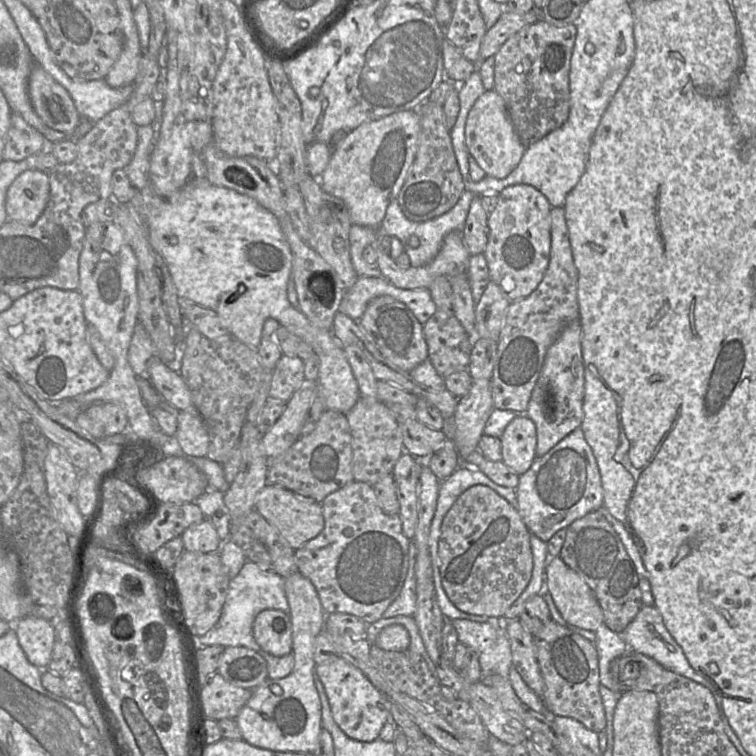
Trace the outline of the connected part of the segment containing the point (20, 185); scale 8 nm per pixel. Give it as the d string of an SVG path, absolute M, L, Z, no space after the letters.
M39 170L21 173L6 194L8 220L30 226L36 223L47 206L50 196L49 175Z

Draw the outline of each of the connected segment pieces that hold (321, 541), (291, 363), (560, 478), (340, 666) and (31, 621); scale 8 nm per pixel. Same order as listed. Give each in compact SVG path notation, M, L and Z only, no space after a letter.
M353 480L327 495L321 506L324 529L317 537L295 550L297 570L316 588L326 615L347 613L370 625L382 618L404 586L411 540L403 533L400 515L385 513L378 504L374 487L368 483Z
M282 355L272 372L269 397L287 402L304 381L304 360Z
M576 428L546 454L536 457L522 475L515 488L518 512L529 529L544 542L560 529L566 529L574 520L603 506L601 477L592 449L581 428Z
M337 657L316 665L315 674L324 686L332 716L351 739L372 742L379 738L383 726L390 721L390 701L354 665Z
M26 616L13 629L29 662L40 669L47 668L56 642L54 626L45 619Z

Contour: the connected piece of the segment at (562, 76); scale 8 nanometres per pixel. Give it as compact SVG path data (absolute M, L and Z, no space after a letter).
M539 19L512 35L494 56L493 89L503 98L514 129L525 147L560 128L569 117L569 70L576 33L573 23L555 26Z

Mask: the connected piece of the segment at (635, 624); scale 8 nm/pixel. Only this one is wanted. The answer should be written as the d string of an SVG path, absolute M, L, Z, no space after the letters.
M642 605L636 617L622 632L622 637L630 650L644 654L662 665L667 670L682 675L711 690L712 684L698 674L689 664L682 648L671 636L655 606Z

